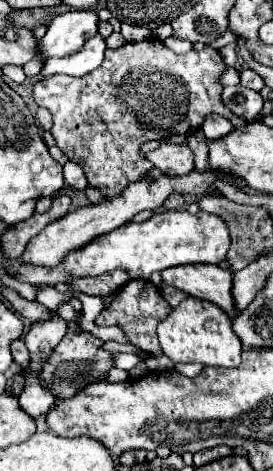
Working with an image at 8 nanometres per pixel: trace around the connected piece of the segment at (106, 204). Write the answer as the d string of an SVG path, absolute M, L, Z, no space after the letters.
M191 171L189 175L161 175L159 179L153 179L153 181L147 181L147 179L141 179L141 181L135 181L131 183L129 187L123 189L121 195L113 197L113 199L103 199L99 203L89 203L89 205L83 205L71 213L67 213L63 219L59 221L53 221L51 225L47 225L35 239L31 239L27 251L23 253L23 261L25 263L35 263L35 265L43 265L43 267L53 267L57 263L61 263L67 253L87 245L89 241L93 241L95 237L99 235L105 235L113 229L117 229L119 225L125 225L127 221L131 221L139 211L143 209L161 209L163 201L171 195L171 193L193 193L193 195L205 195L215 177L223 179L223 175L211 171L211 173L197 173L197 171Z

